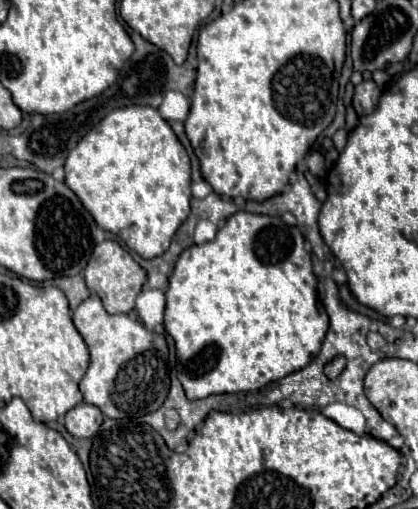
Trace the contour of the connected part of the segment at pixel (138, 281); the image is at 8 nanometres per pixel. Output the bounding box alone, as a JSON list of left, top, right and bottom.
[84,239,148,315]

